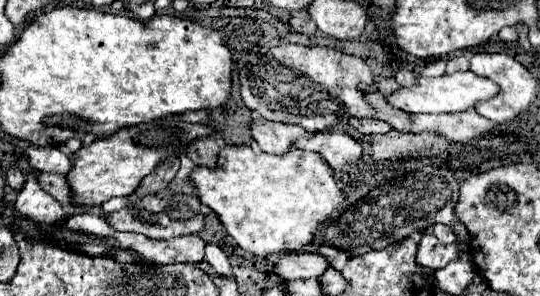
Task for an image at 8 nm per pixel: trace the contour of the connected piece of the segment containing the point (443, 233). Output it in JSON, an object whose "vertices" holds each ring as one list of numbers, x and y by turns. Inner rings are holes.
{"vertices":[[435,224,435,226,433,226,433,234,437,236,437,240,441,240,441,244,451,244,451,242,455,242,453,230,447,228,447,226,443,226,443,224]]}

